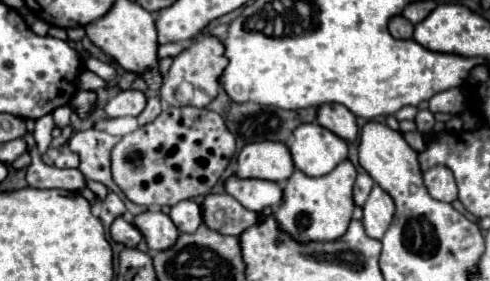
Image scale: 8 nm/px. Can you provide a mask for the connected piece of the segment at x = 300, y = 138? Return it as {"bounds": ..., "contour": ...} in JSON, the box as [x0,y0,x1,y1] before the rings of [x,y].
{"bounds":[289,122,347,176],"contour":[[[317,122],[299,124],[289,150],[295,168],[307,176],[323,176],[347,158],[347,142]]]}

